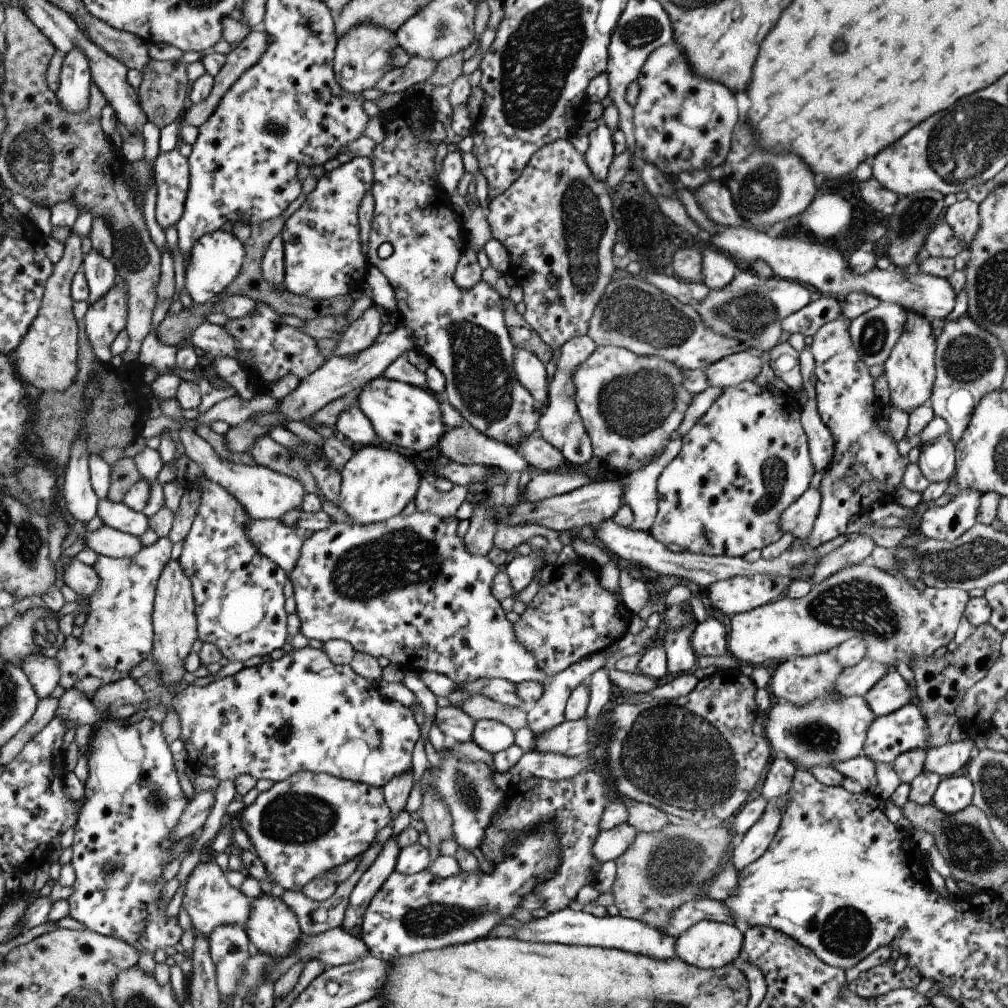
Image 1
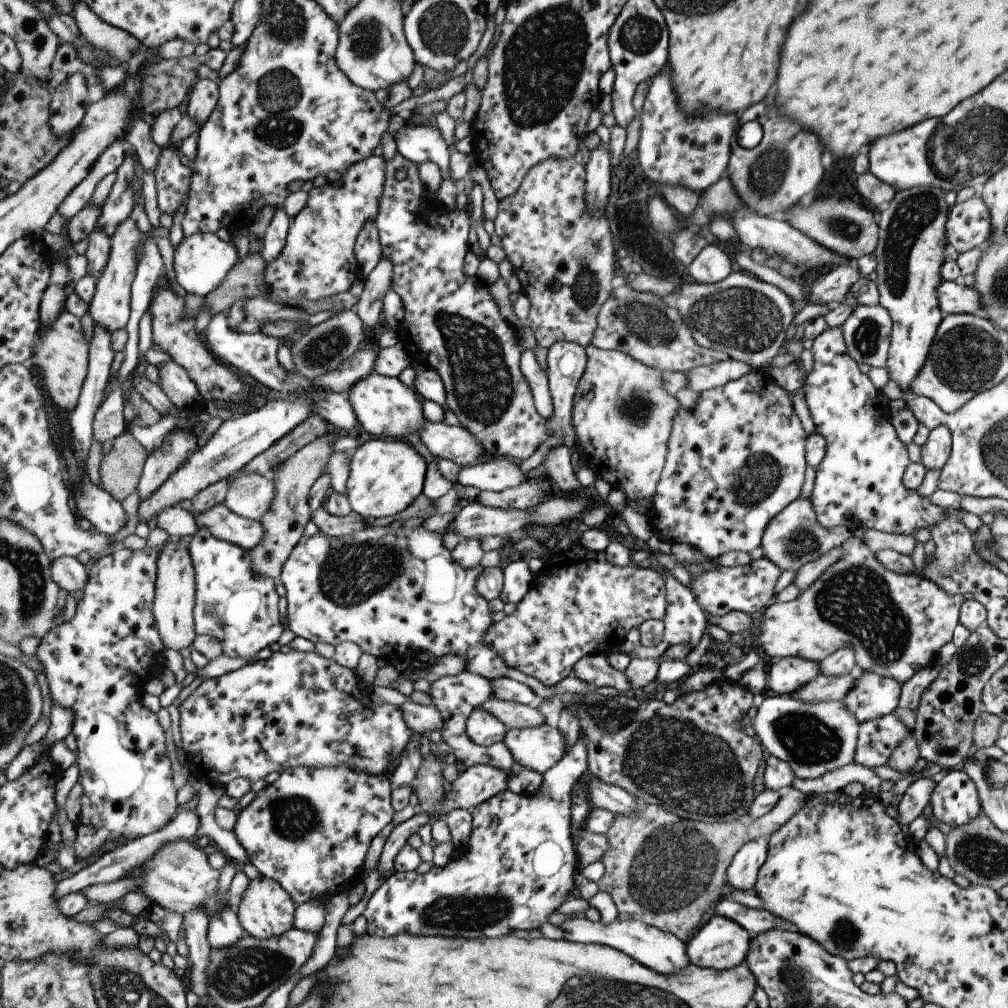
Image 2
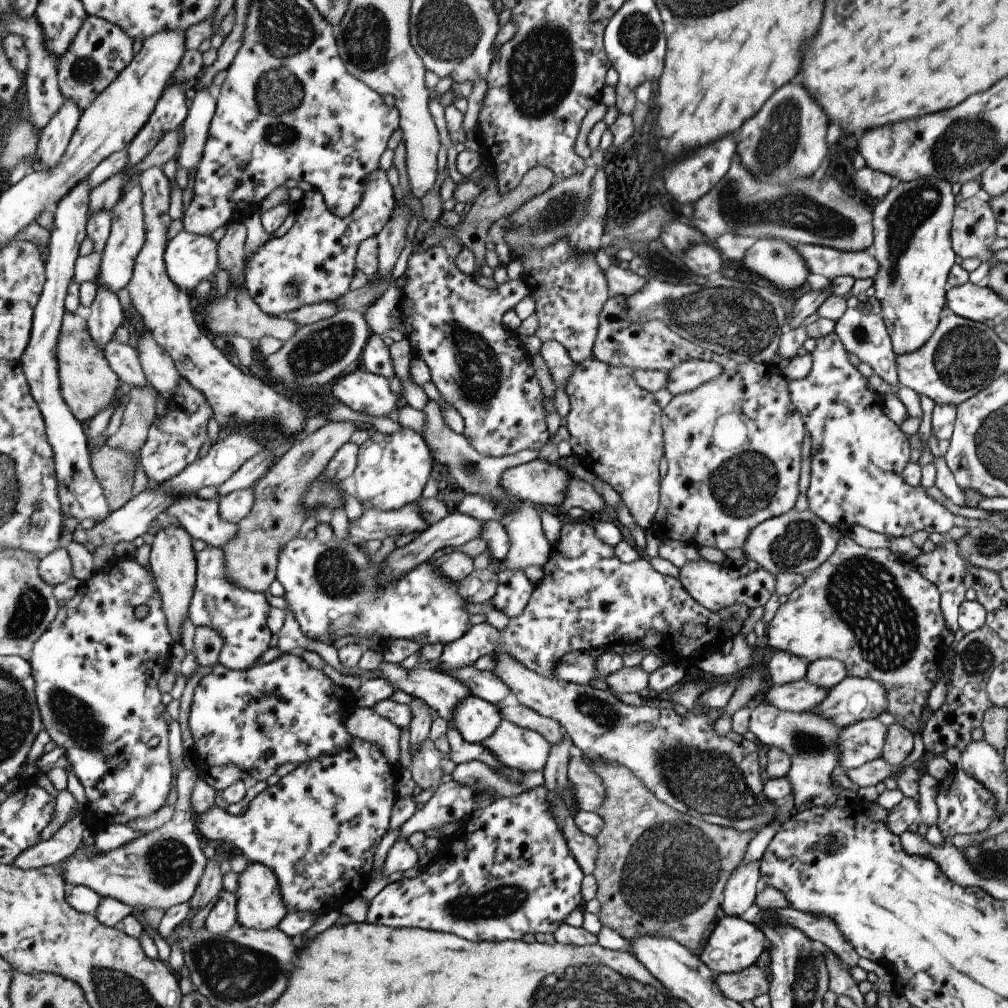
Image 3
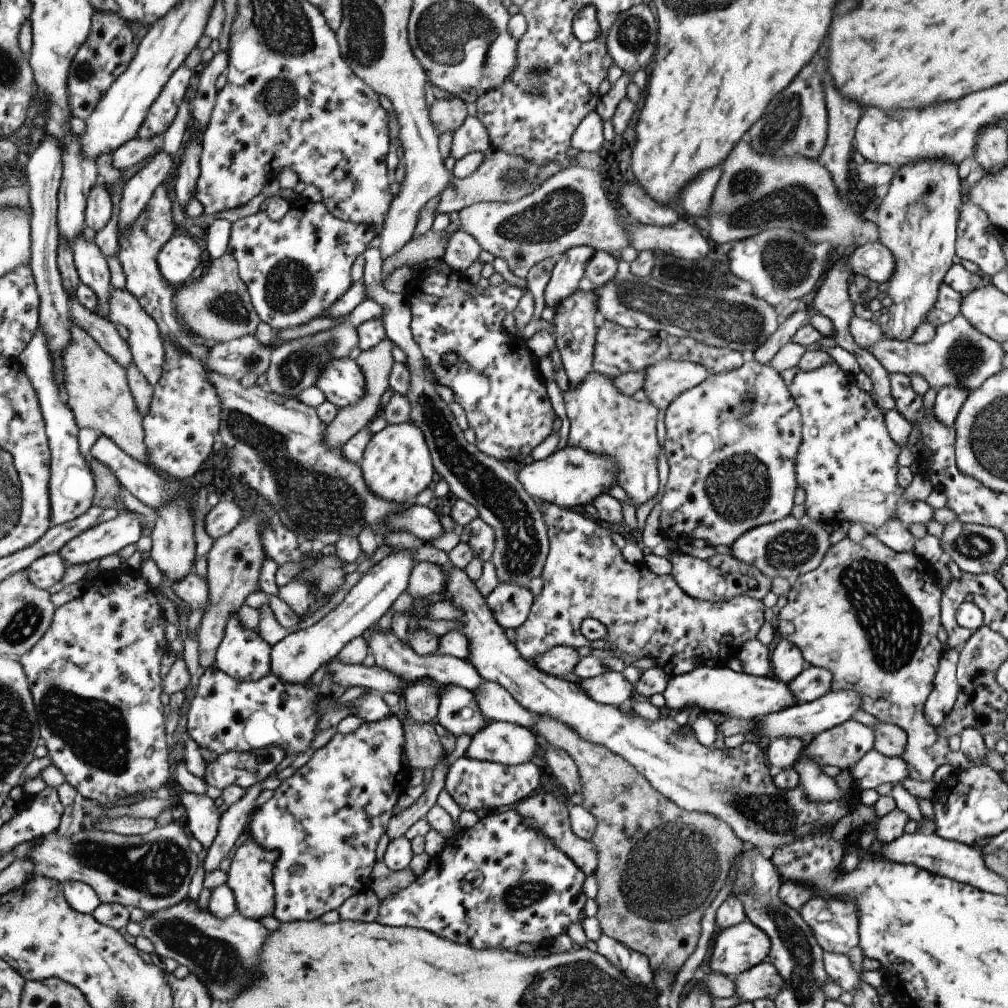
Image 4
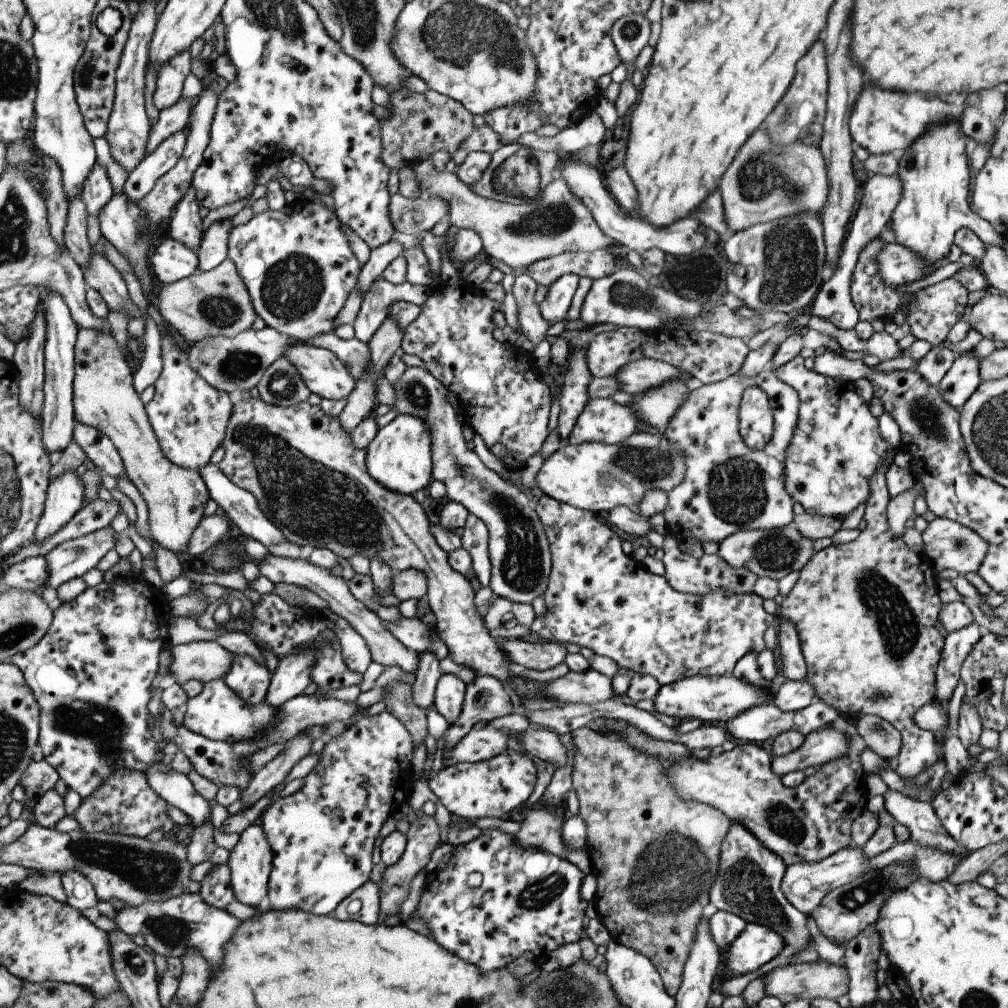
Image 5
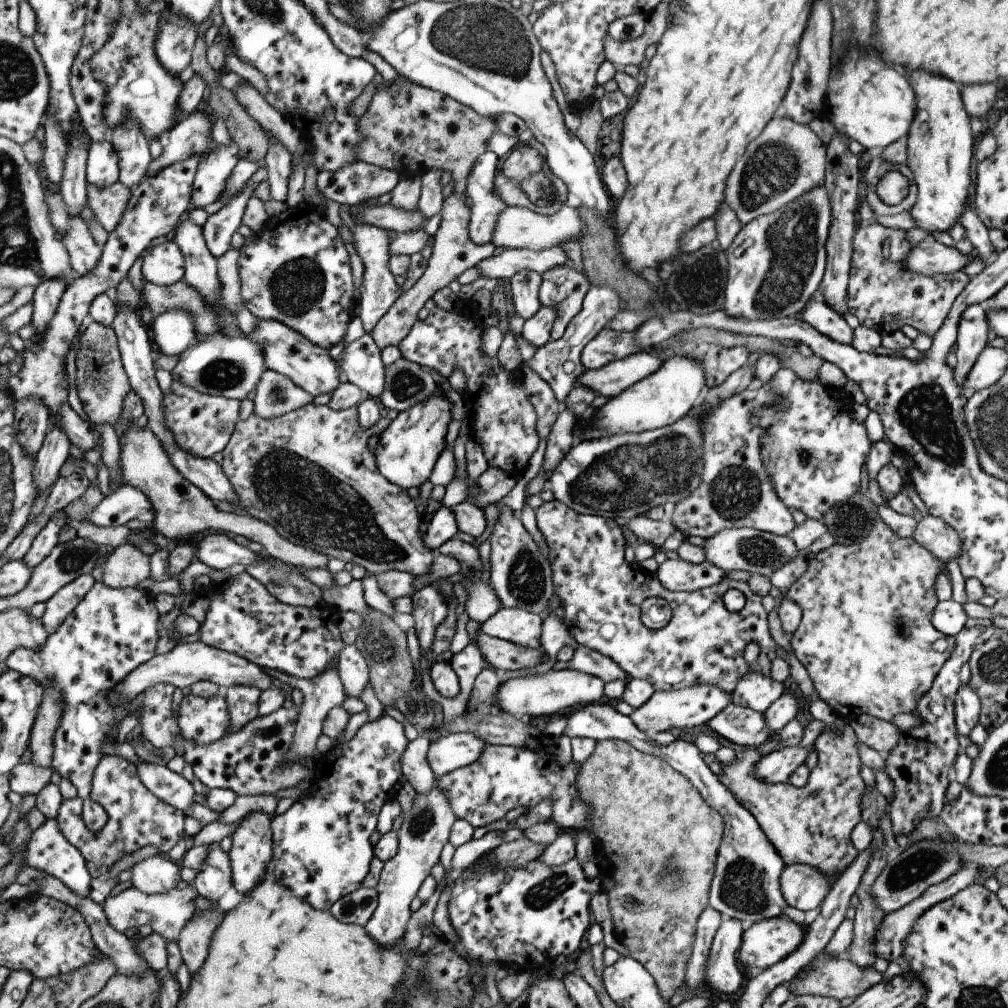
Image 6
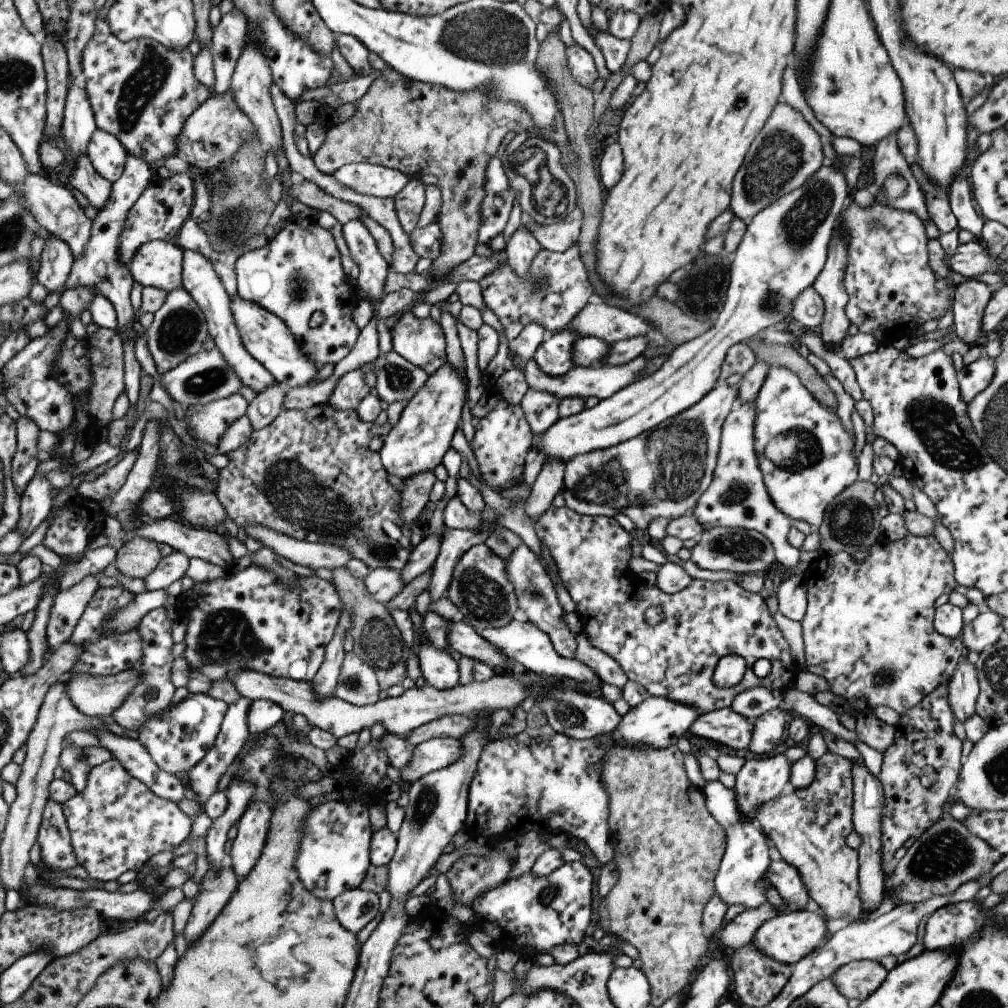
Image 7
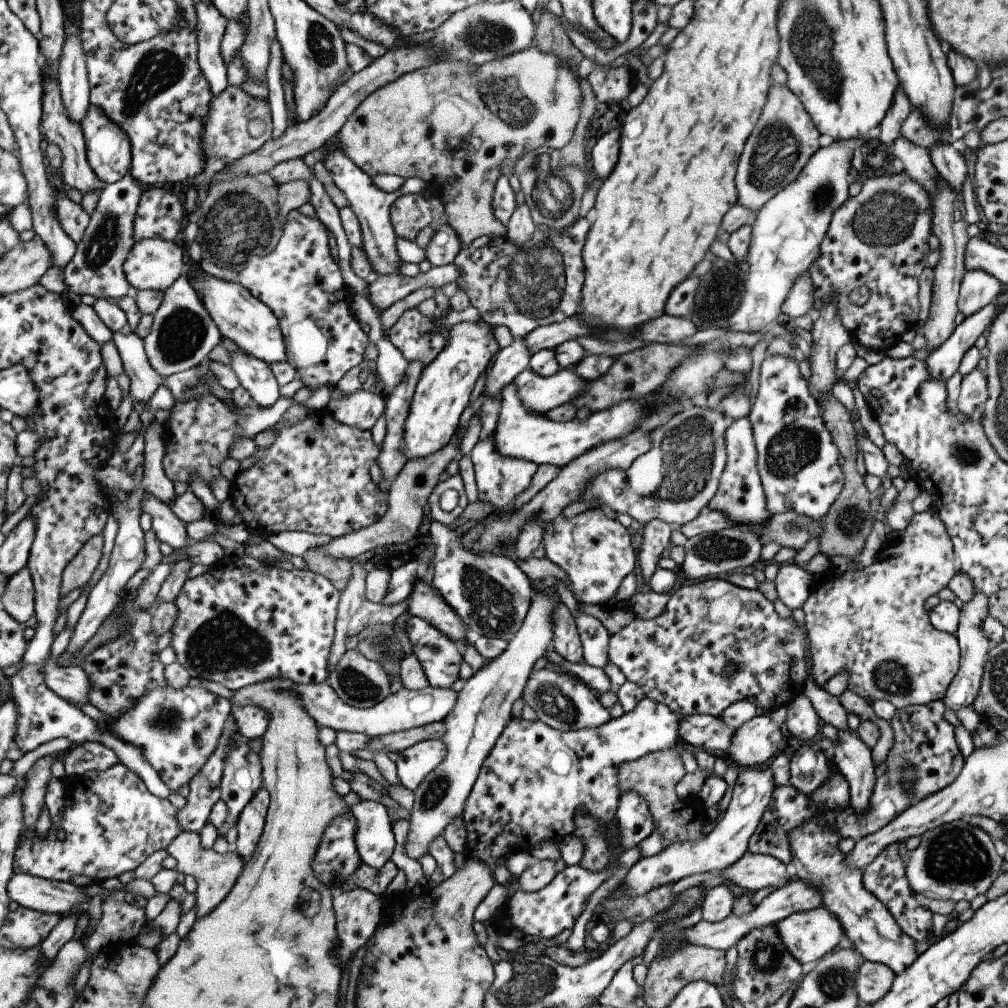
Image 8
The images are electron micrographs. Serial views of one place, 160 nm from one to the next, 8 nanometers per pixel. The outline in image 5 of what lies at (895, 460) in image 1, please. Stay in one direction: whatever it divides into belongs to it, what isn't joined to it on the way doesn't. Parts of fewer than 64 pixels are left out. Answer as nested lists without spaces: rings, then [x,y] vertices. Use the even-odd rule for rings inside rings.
[[[799,355],[773,371],[777,380],[784,382],[797,393],[799,401],[797,422],[784,452],[784,489],[794,501],[801,504],[805,513],[843,518],[857,504],[865,504],[870,495],[868,478],[886,459],[886,448],[889,446],[879,436],[877,419],[869,412],[868,404],[845,384],[843,378],[826,377],[805,369]]]

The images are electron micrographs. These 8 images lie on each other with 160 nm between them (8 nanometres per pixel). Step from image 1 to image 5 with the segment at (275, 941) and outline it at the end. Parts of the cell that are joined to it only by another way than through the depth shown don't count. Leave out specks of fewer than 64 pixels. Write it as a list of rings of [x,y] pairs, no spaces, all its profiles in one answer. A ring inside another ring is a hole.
[[[257,821],[244,828],[230,851],[228,865],[232,870],[232,887],[235,898],[247,906],[257,907],[264,904],[265,896],[269,892],[269,874],[273,866],[273,850],[266,839],[261,824]]]

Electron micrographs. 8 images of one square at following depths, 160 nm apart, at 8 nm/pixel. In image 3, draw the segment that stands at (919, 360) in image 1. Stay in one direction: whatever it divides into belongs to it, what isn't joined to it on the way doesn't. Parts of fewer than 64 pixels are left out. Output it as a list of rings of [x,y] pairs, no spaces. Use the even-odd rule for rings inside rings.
[[[919,177],[912,181],[896,181],[892,189],[887,192],[882,199],[874,206],[872,214],[872,243],[873,258],[878,262],[878,271],[872,279],[873,281],[873,297],[875,298],[875,310],[878,311],[881,320],[883,320],[890,343],[895,356],[902,355],[911,351],[916,351],[931,336],[935,330],[936,324],[942,315],[943,306],[945,304],[945,287],[946,278],[949,269],[955,264],[955,254],[952,251],[950,228],[952,223],[952,214],[955,208],[953,195],[951,195],[951,183],[948,180],[935,177]]]

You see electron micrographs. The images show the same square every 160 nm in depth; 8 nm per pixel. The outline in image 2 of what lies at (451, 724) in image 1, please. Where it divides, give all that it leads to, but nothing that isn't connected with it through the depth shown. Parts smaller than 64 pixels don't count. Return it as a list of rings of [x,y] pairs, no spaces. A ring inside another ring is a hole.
[[[409,698],[397,707],[405,724],[413,733],[427,734],[442,727],[442,720],[437,709],[432,705],[422,706],[413,703]]]

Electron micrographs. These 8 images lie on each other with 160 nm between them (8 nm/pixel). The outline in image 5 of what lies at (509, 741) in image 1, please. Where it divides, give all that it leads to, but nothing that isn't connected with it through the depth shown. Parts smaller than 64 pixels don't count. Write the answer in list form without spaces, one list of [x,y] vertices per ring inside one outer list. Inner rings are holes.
[[[442,673],[437,679],[432,708],[450,725],[459,715],[466,684],[457,676]]]

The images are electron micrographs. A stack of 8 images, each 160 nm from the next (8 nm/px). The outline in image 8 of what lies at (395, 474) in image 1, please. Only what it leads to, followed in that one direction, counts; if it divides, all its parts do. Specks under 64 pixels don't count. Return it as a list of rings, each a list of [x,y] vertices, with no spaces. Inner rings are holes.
[[[482,321],[477,324],[456,323],[449,329],[443,350],[422,368],[407,418],[403,422],[403,442],[399,444],[399,452],[405,456],[406,461],[421,460],[439,451],[455,434],[459,416],[468,406],[469,396],[479,374],[484,373],[495,351],[500,350],[491,329]]]

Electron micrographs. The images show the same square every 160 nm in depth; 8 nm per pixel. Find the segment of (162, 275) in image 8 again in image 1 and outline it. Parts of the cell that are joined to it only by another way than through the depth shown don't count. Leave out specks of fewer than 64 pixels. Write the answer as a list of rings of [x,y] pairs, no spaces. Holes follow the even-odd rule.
[[[215,231],[203,235],[191,251],[189,265],[185,268],[185,288],[195,303],[206,303],[225,292],[234,282],[245,260],[245,248],[233,234]]]

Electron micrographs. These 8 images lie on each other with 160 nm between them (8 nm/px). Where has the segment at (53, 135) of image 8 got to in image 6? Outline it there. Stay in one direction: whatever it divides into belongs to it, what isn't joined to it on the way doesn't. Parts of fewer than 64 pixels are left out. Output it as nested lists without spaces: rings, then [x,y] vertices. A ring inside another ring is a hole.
[[[120,180],[108,187],[89,183],[88,206],[93,216],[112,233],[120,224],[124,210],[132,197],[132,190]]]

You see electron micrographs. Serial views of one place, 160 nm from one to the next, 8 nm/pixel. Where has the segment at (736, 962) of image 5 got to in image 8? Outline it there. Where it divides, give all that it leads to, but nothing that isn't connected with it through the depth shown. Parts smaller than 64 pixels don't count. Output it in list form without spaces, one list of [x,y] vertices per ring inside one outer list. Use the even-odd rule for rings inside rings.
[[[816,907],[807,911],[800,911],[779,922],[773,924],[777,932],[777,940],[781,940],[783,948],[787,950],[799,962],[801,966],[808,967],[814,962],[834,951],[844,942],[843,933],[839,922],[831,912],[827,912],[823,907]]]

